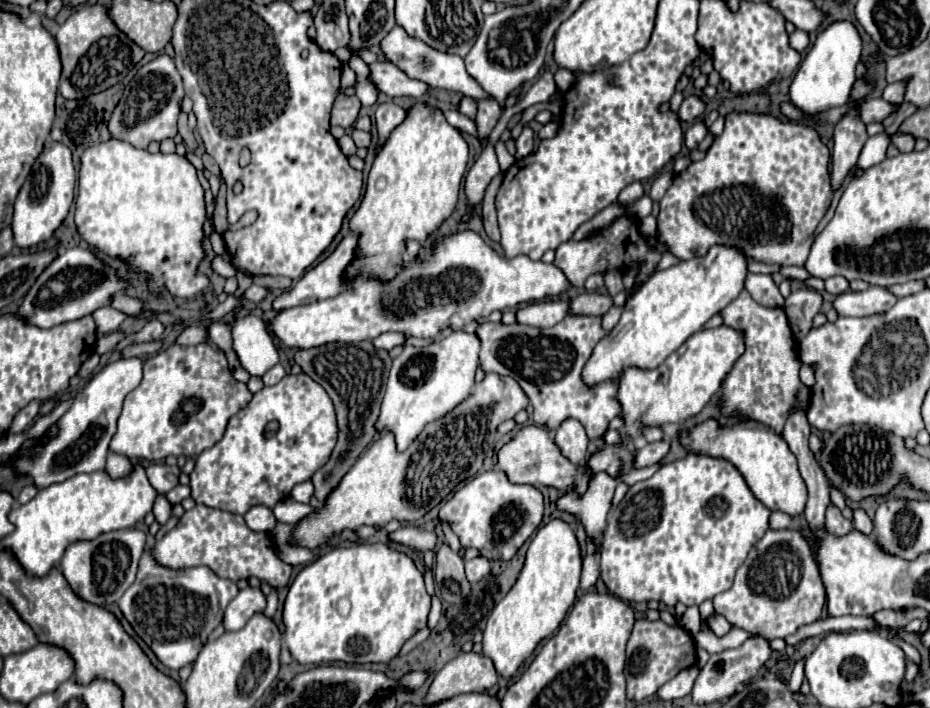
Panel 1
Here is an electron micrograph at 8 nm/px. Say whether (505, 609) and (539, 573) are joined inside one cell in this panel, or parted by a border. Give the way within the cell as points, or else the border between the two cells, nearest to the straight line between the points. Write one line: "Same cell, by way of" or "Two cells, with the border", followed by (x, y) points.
Same cell, by way of (536, 590)

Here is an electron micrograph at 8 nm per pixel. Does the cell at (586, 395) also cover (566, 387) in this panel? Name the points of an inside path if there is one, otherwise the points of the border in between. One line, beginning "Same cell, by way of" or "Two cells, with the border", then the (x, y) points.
Same cell, by way of (576, 396)

